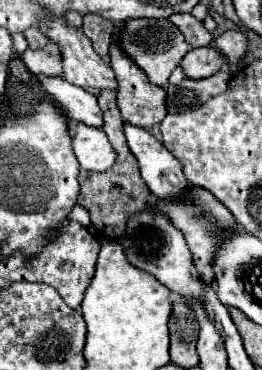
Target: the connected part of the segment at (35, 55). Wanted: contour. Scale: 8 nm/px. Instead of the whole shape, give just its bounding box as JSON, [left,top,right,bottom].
[22,43,62,75]

